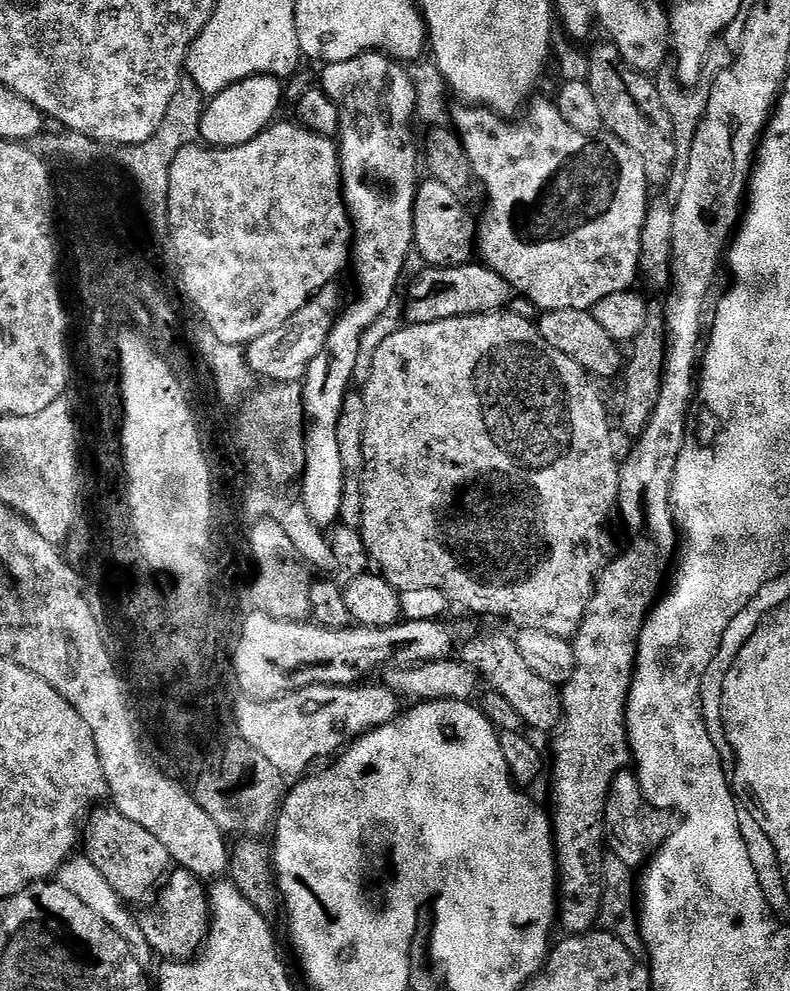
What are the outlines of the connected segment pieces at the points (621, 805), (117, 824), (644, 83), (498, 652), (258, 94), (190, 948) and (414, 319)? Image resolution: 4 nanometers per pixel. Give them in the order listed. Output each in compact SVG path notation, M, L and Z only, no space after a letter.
M632 770L619 772L610 786L610 794L606 798L606 814L604 815L604 838L609 853L633 870L640 870L655 856L663 844L669 843L674 831L674 820L663 808L655 808L642 794L640 781Z
M104 807L93 808L87 819L83 821L82 852L90 862L94 862L94 866L98 866L98 870L102 870L102 878L106 878L106 882L110 882L110 886L114 886L116 893L129 905L135 906L157 891L158 885L165 879L166 873L169 871L170 857L166 846L162 846L162 842L158 842L158 838L154 838L154 834L150 834L150 830L138 826L138 822L130 822L130 818L126 818L126 814L119 812L116 807Z
M611 42L603 43L587 53L587 81L602 114L604 132L626 142L626 146L630 146L630 150L634 150L634 154L642 158L642 170L646 170L646 178L653 189L664 188L672 176L672 171L678 176L683 175L689 165L686 146L680 144L680 150L675 150L676 126L667 106L659 97L655 79L629 66L626 58L622 58L622 54Z
M488 632L485 636L476 636L470 640L463 645L464 663L476 671L477 677L483 681L485 679L491 685L489 687L493 693L506 698L515 710L518 710L529 729L555 733L561 727L564 718L564 698L558 685L546 682L546 678L534 674L534 669L526 663L526 658L522 658L522 653L511 635Z
M251 76L230 85L207 101L200 123L200 140L210 148L233 148L258 138L258 134L277 119L276 111L280 108L280 96L282 100L282 84L275 76Z
M177 867L175 871L163 881L155 897L156 908L150 909L148 916L140 916L138 921L142 934L146 934L146 942L150 942L157 957L168 956L164 958L172 962L187 962L204 947L204 939L208 936L208 894L205 881L190 870Z
M469 262L458 268L432 268L424 270L420 277L408 288L408 305L403 305L402 316L408 324L429 324L430 322L442 322L446 318L458 318L459 316L477 316L487 312L498 312L505 307L508 299L514 296L512 288L494 270L485 268L483 263Z

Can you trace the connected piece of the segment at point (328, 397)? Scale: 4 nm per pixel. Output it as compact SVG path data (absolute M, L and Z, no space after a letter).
M366 52L361 56L350 58L349 61L340 61L337 64L329 64L325 67L324 73L318 76L319 87L324 89L324 93L336 103L337 108L340 109L340 134L338 137L338 147L340 150L340 181L344 187L344 205L348 207L348 216L352 219L352 239L354 241L350 249L350 268L351 271L356 271L356 301L352 305L345 307L340 315L336 318L336 323L333 324L330 334L326 338L326 346L324 351L318 354L318 358L314 358L314 362L310 362L308 367L308 374L304 377L302 383L304 386L304 425L305 434L305 450L306 450L306 464L302 479L299 481L300 487L299 499L304 504L306 511L310 514L310 518L316 523L321 530L328 530L333 527L340 519L340 507L342 506L342 490L344 489L344 463L342 462L342 450L338 450L338 418L340 411L344 405L344 399L348 397L350 389L353 387L352 375L356 372L356 367L362 363L360 354L360 347L362 346L362 334L366 334L366 330L374 324L375 319L382 318L382 314L386 314L386 310L393 307L396 296L396 287L400 284L400 275L404 272L404 267L408 264L408 255L413 255L414 252L414 233L412 230L412 211L414 210L414 202L416 201L416 190L418 187L418 179L416 180L416 140L412 137L412 124L414 125L414 117L416 115L416 95L414 94L414 86L412 79L408 76L408 68L403 63L397 62L391 56L382 52Z

